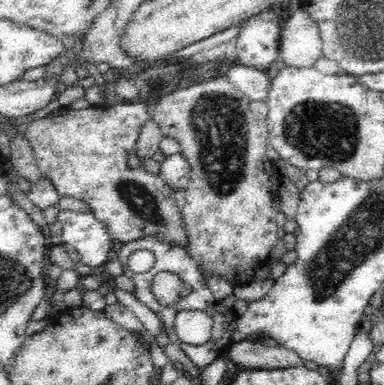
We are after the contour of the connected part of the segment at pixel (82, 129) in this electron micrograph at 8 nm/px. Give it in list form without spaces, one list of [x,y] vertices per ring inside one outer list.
[[[118,101],[110,107],[90,106],[79,110],[57,108],[50,116],[30,122],[26,137],[32,143],[39,171],[54,181],[58,194],[82,199],[90,205],[96,218],[108,223],[118,243],[151,238],[189,253],[181,194],[173,191],[159,174],[127,165],[128,151],[134,148],[148,122],[144,103],[137,101]]]

